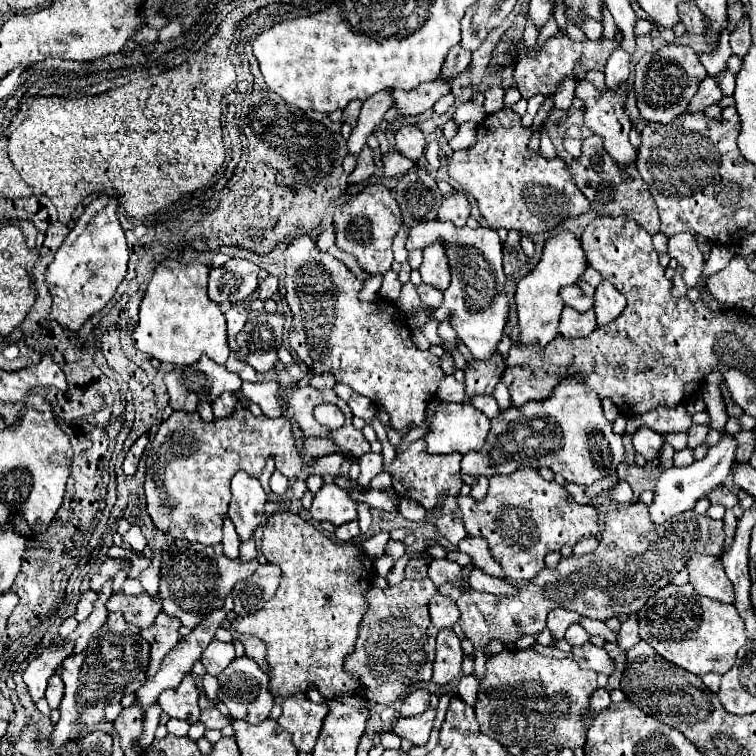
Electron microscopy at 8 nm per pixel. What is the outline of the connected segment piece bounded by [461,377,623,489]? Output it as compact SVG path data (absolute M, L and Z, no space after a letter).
M579 377L563 379L553 395L545 401L529 401L523 407L509 407L507 411L501 411L499 417L491 419L491 431L487 437L487 443L481 451L471 451L463 455L461 471L473 477L479 475L509 475L521 467L549 467L553 473L559 473L565 477L565 481L577 483L581 487L591 487L595 481L615 475L617 467L623 461L623 437L615 435L611 429L611 423L605 419L601 409L601 399L595 391L591 391Z

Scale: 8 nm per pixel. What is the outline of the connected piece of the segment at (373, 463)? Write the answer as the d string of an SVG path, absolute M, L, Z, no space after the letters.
M369 451L369 453L365 453L365 455L359 459L359 467L361 467L361 475L359 475L357 483L367 489L369 483L371 483L371 479L383 469L383 455Z

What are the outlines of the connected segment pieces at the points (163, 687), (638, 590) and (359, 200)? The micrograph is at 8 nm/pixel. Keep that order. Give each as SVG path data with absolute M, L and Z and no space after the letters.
M217 609L211 611L187 637L183 637L177 647L165 657L165 661L161 663L159 673L149 679L149 683L145 683L135 695L137 701L147 709L151 703L157 701L157 697L173 687L179 687L181 679L191 673L193 663L201 657L203 649L211 643L215 629L221 625L221 621L225 619L225 611Z
M633 503L625 509L609 511L605 517L605 531L601 533L599 547L593 553L565 557L555 569L545 567L537 579L531 579L531 583L521 587L515 595L493 597L477 591L461 593L457 599L457 607L461 611L459 625L475 645L473 674L479 681L485 675L486 658L483 651L489 641L515 643L523 635L541 633L545 623L539 623L539 617L543 619L551 609L557 607L571 609L579 615L599 621L633 615L653 593L671 583L673 575L681 571L687 553L719 557L723 551L723 521L697 515L695 511L675 515L673 521L667 521L665 525L655 525L649 519L647 505Z
M371 185L365 187L361 193L353 195L345 205L337 207L335 217L335 235L337 235L337 247L357 259L361 269L369 275L383 275L391 269L393 261L393 237L403 225L399 205L393 199L391 191L383 185Z

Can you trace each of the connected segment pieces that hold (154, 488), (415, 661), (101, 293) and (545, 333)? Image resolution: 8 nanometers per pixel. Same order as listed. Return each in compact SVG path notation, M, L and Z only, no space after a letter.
M249 409L233 411L233 415L215 419L205 423L197 413L173 411L173 415L159 425L153 443L145 451L147 455L147 475L145 475L145 499L147 499L147 513L153 519L155 527L161 533L169 533L173 539L183 539L187 543L203 543L203 545L217 545L221 543L221 527L227 515L227 505L231 499L229 483L237 471L249 473L251 477L259 477L265 461L269 457L275 459L275 469L281 471L289 481L301 477L305 469L305 461L301 455L301 447L297 447L297 433L291 433L291 421L285 417L267 419L267 417L253 417Z
M405 579L393 587L369 587L369 609L359 623L355 649L345 657L345 669L353 673L363 689L363 697L373 703L393 705L409 687L431 681L431 665L435 659L437 629L429 619L429 601L437 595L437 587L429 581Z
M101 195L77 219L45 273L53 297L49 317L65 329L79 331L93 313L101 311L113 299L115 289L127 275L127 261L129 249L117 221L117 199Z
M557 233L553 235L545 247L539 263L517 283L517 315L519 315L519 329L521 329L521 341L523 345L539 341L541 347L545 347L549 341L557 337L557 327L559 327L559 317L563 311L563 301L559 297L559 289L565 285L577 283L577 279L583 275L587 267L587 259L581 249L581 241L569 233Z

